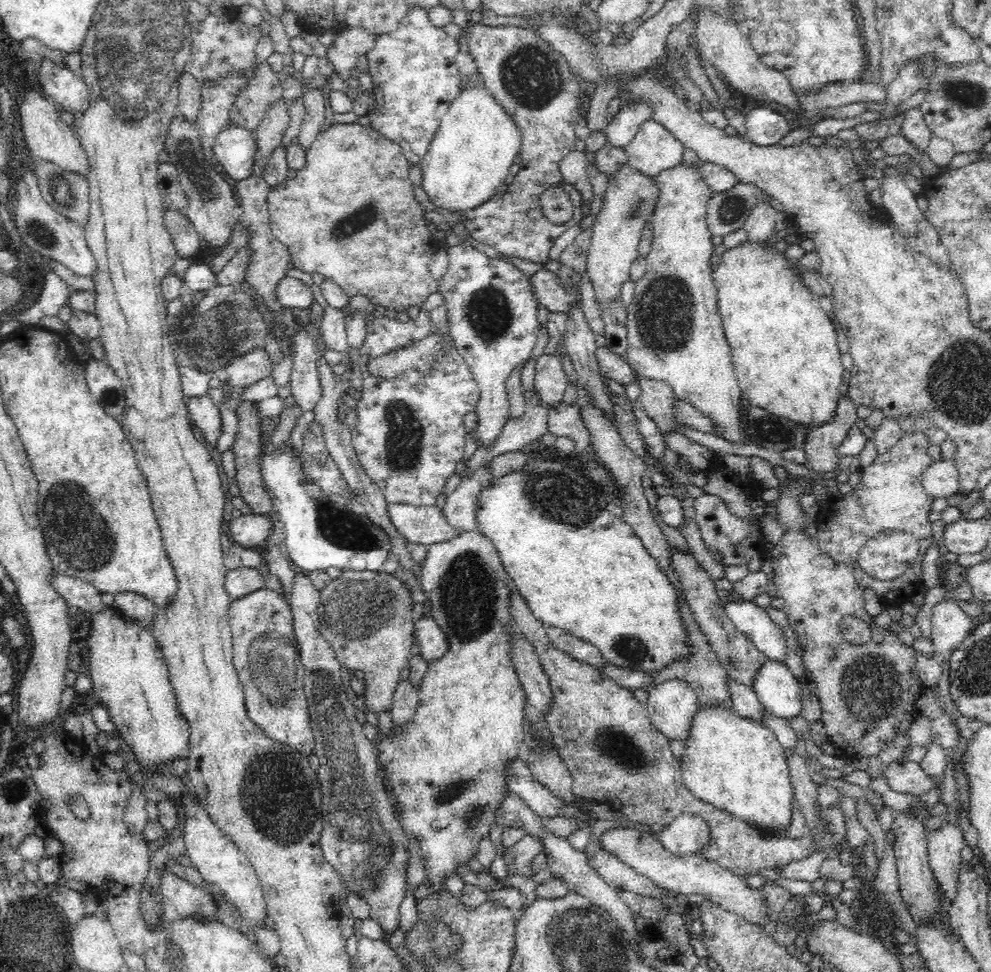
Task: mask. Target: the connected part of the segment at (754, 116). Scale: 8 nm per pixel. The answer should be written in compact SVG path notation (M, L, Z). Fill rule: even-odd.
M766 106L754 108L745 116L745 120L746 140L761 147L778 145L779 140L793 130L782 113Z

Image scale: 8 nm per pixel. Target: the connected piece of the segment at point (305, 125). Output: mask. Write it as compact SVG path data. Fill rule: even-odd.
M321 87L303 92L301 96L304 103L305 114L297 136L297 144L306 151L322 131L324 112L326 112L326 100L322 94Z

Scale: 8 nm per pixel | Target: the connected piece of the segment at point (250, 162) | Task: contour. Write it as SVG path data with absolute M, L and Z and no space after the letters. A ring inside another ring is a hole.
M226 125L216 137L213 156L230 178L239 181L253 175L257 148L252 129Z

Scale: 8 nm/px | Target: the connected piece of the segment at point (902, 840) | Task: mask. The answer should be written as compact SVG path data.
M909 808L900 810L898 816L892 821L891 830L895 834L896 844L894 844L895 856L897 859L897 878L901 896L907 905L912 920L920 922L922 918L928 918L934 914L940 903L934 895L934 878L929 866L929 855L927 852L927 839L924 834L924 825L916 817L908 815Z

